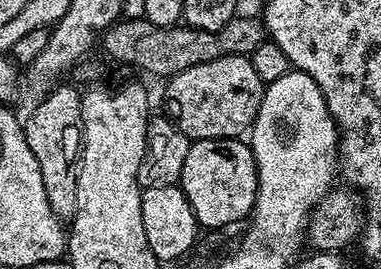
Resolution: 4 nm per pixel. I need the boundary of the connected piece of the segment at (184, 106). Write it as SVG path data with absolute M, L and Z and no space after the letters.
M225 55L209 63L197 63L170 78L166 85L166 116L192 141L242 138L257 119L265 88L265 82L253 71L253 63L247 55Z

